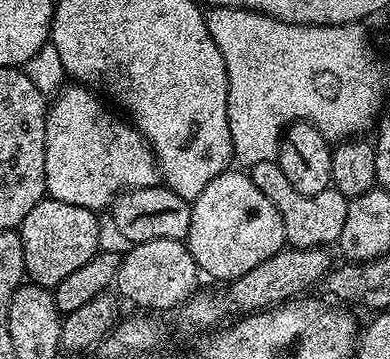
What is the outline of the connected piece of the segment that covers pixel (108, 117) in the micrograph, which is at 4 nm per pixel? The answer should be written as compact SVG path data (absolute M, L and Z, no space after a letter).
M82 84L64 85L50 103L45 124L45 178L50 197L103 212L124 190L160 185L159 163L151 145L130 121L119 119L110 108L96 91Z

